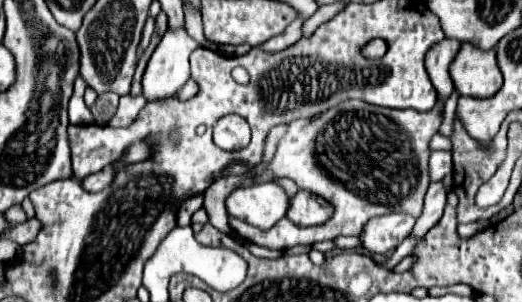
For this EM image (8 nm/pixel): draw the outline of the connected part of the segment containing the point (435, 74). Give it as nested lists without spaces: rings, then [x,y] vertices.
[[[443,40],[427,52],[427,74],[437,90],[437,98],[443,104],[453,92],[453,80],[449,76],[449,66],[455,60],[461,44],[457,40]]]

